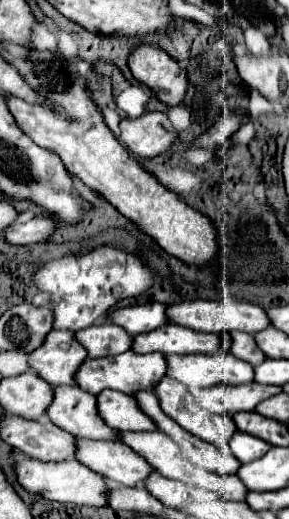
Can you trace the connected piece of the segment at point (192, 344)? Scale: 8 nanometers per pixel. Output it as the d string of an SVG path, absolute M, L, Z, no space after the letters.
M175 323L137 335L133 341L133 351L137 353L161 351L163 355L189 355L189 353L211 355L221 349L229 351L229 347L231 347L231 333L203 335L187 327L179 327Z

